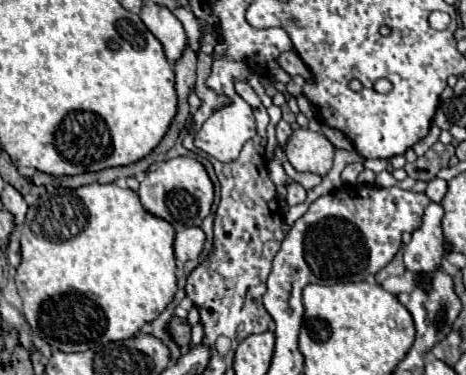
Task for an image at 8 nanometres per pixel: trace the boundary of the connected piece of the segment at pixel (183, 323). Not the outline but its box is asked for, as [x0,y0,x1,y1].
[170,317,190,349]

